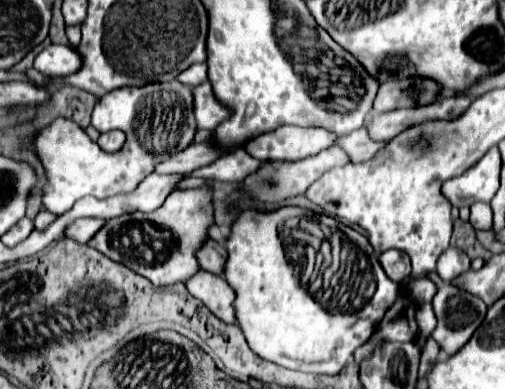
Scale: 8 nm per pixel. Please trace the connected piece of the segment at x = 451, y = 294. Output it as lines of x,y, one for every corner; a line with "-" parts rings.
436,271
430,273
430,279
432,279
432,281
436,283
436,287
438,287
438,291
436,291
434,299
432,299
434,313
436,313
436,319
438,319
438,325
436,325
436,329
434,329
434,333
432,333
432,337
440,343
442,351
446,351
448,355
454,355
458,349
462,349
462,345
468,343
468,339
472,337
472,333
480,327
480,323
484,321
484,315
486,315
488,305
486,305
480,297
470,295
470,293
466,293
466,291
454,287
454,285
450,285
450,283
444,283
444,281
436,275

